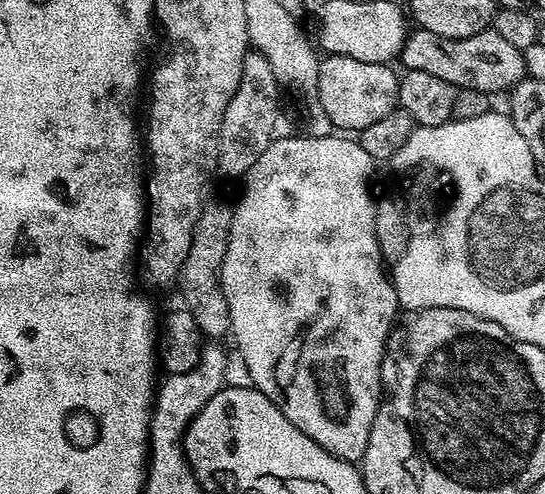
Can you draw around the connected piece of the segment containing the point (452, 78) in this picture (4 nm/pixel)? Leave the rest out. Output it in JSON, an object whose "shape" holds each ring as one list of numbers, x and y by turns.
{"shape":[[414,27,406,35,399,64,405,70,423,70,423,74,443,78,443,82,451,82,456,89,474,88,490,94,508,93,527,76,523,52,492,30,471,34,471,38,443,38,431,34,431,30]]}

